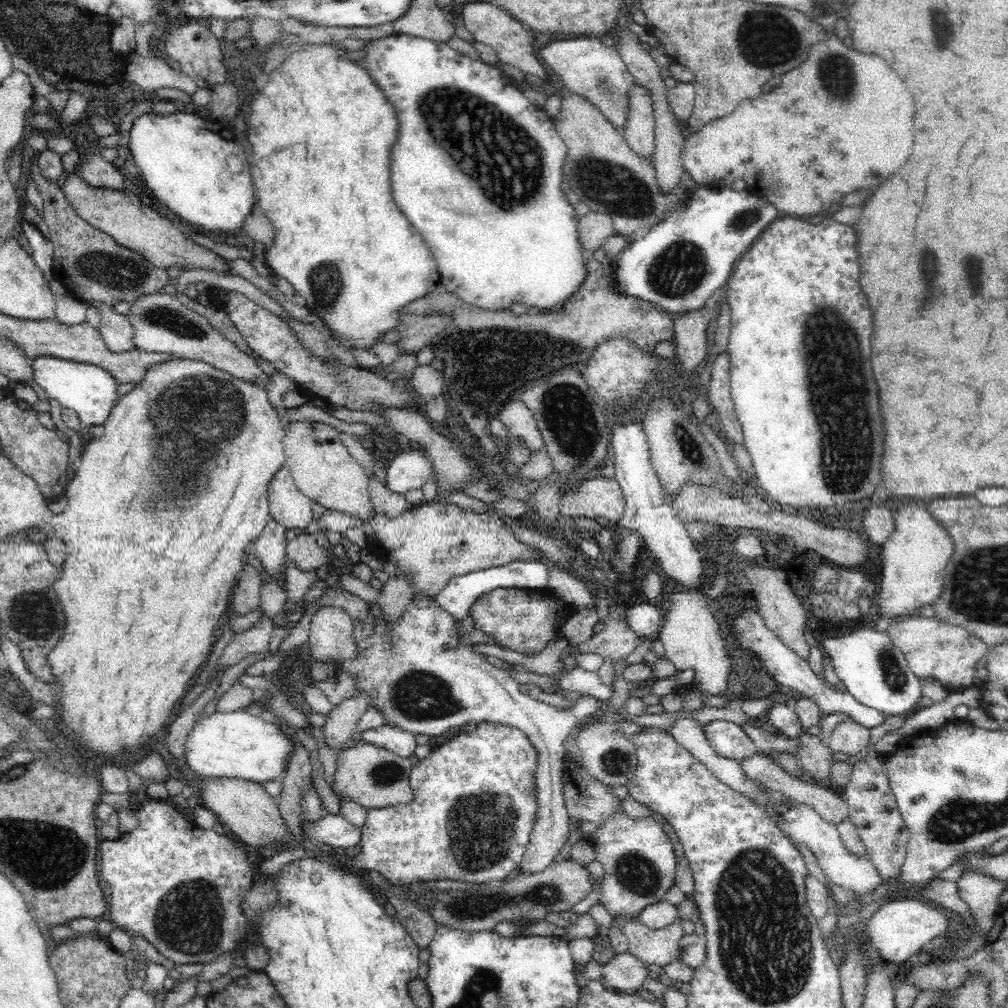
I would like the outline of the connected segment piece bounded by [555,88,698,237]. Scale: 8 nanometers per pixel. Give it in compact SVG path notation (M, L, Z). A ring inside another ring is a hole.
M564 88L561 90L560 112L555 127L568 148L564 160L568 168L564 168L564 178L570 180L572 190L591 211L608 215L612 219L616 234L627 237L636 228L657 224L698 187L692 175L684 170L679 184L676 184L680 194L660 191L653 156L638 155L629 148L622 131L614 127L600 109L596 109L582 96Z

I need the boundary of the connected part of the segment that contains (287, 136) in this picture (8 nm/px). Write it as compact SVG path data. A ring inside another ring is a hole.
M284 32L272 42L280 46L286 56L278 70L270 74L270 82L252 96L250 104L250 114L248 114L248 140L252 144L252 158L250 158L250 172L255 188L258 206L263 213L271 220L274 227L274 242L270 248L266 248L261 253L261 258L265 261L267 269L271 272L270 277L285 278L288 283L293 285L301 298L306 299L306 306L319 319L320 324L324 325L327 336L332 336L339 340L352 352L354 349L362 348L371 351L371 348L379 343L379 337L395 330L399 319L399 310L410 302L425 297L441 285L440 275L437 264L428 250L428 246L418 230L410 226L403 212L396 205L392 198L392 188L390 184L390 160L394 142L398 139L398 119L396 112L392 108L392 103L388 101L384 91L379 84L369 76L365 66L358 66L350 60L346 60L344 50L334 48L330 44L304 44L296 34Z

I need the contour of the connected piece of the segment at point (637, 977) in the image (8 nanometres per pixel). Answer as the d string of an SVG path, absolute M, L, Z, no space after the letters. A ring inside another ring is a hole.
M620 953L602 967L604 979L614 988L616 995L632 995L649 977L647 964L628 953Z

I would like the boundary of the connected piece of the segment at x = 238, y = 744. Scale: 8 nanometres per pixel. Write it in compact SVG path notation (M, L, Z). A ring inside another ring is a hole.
M254 710L214 712L204 716L200 724L192 724L185 737L184 762L202 776L244 779L262 784L268 780L282 780L292 749L291 738L277 725L261 719Z

